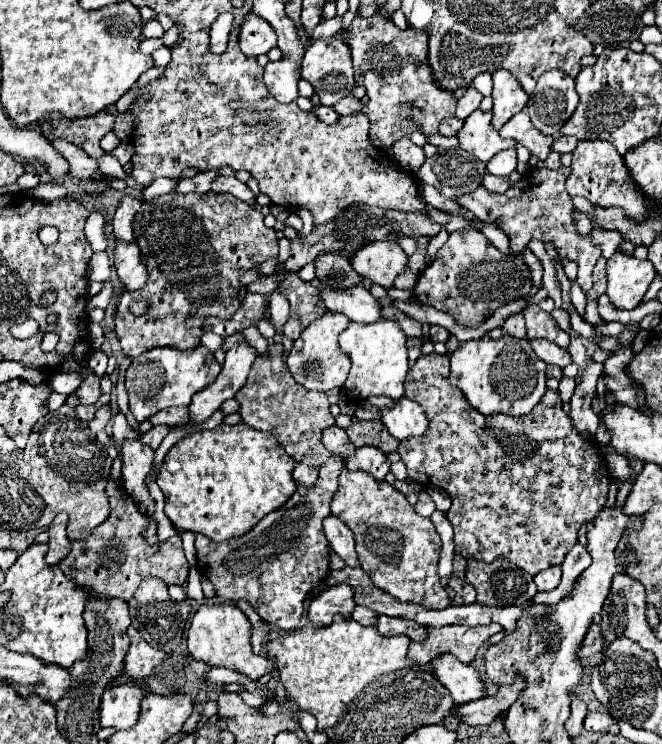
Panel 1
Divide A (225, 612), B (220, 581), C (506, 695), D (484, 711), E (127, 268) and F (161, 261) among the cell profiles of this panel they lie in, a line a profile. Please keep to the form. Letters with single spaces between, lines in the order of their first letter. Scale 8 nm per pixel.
A
B
C D
E
F

